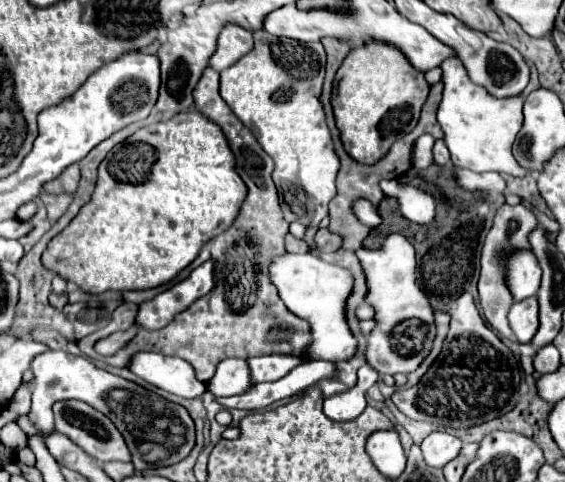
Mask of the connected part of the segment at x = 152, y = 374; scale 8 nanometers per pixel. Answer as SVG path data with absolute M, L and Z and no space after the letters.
M141 352L133 356L129 370L149 384L183 398L197 398L205 392L205 384L197 380L193 366L177 356Z

